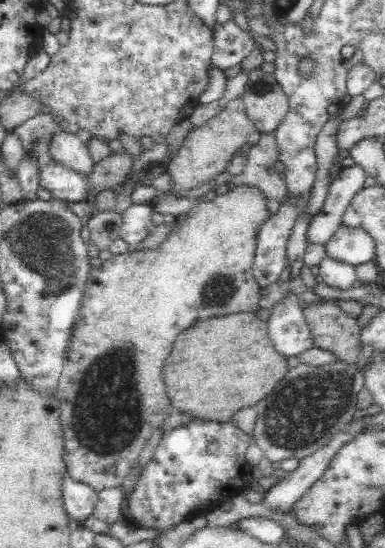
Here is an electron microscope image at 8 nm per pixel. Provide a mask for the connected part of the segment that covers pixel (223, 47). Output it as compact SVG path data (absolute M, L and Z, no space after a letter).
M230 19L225 25L213 26L215 35L211 66L228 69L238 65L253 50L258 49L255 41L246 31L237 27Z

